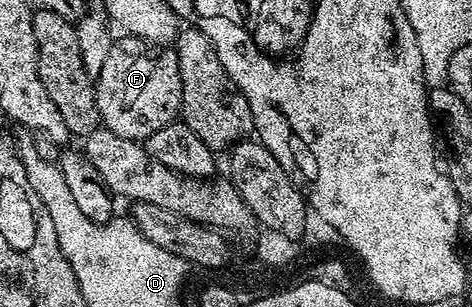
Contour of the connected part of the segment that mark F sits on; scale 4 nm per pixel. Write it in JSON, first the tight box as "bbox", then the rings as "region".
{"bbox":[94,35,182,142],"region":[[[123,35],[113,41],[94,83],[101,125],[120,138],[143,142],[179,117],[182,80],[176,51],[171,47],[150,45],[136,36]]]}

